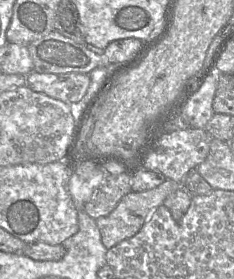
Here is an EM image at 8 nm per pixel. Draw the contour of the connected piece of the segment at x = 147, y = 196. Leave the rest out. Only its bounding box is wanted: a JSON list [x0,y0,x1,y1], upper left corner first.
[96,179,181,249]

